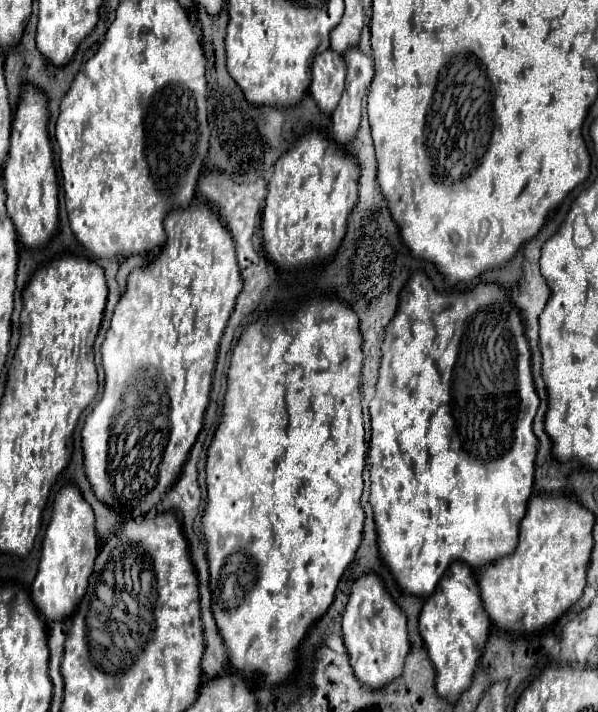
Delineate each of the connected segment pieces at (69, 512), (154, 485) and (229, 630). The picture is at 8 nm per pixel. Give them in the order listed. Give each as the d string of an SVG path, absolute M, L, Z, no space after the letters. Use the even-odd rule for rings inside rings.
M63 485L53 501L51 521L43 539L43 553L37 577L31 585L31 599L47 621L67 619L87 591L87 581L97 557L99 539L95 533L95 517L91 505L83 499L79 487Z
M191 203L187 209L173 209L165 219L165 233L167 241L159 257L147 267L133 269L127 277L127 289L115 307L101 345L105 391L87 417L81 433L85 473L93 491L101 503L109 505L123 517L145 515L177 481L177 475L203 427L219 339L241 291L233 237L221 219L217 219L211 205Z
M311 293L307 301L303 301L303 305L299 309L295 309L290 315L282 315L279 313L279 321L277 321L277 315L275 313L267 313L261 316L255 323L247 325L245 331L241 333L241 339L233 351L233 357L231 357L231 367L229 367L229 373L227 373L227 393L225 393L225 403L223 403L223 419L215 431L215 437L211 441L211 447L207 451L207 463L205 463L205 483L207 483L207 507L205 507L205 515L203 515L203 521L201 521L201 529L203 533L207 535L209 539L209 545L207 545L207 559L209 559L209 571L211 571L211 597L213 597L213 615L217 619L217 627L219 627L219 633L229 649L229 657L231 657L231 665L241 671L241 673L263 673L265 677L265 683L267 685L273 685L273 683L283 683L291 677L291 673L295 671L295 655L297 655L297 645L299 641L305 637L309 625L313 621L317 621L327 609L329 605L333 603L333 595L335 595L335 589L337 589L337 583L345 571L345 567L353 561L355 557L355 551L359 547L359 541L361 541L361 533L363 533L363 509L361 509L361 493L363 493L363 467L365 467L365 455L367 455L367 445L363 441L363 413L361 413L361 391L359 391L359 385L361 385L361 331L357 331L357 315L353 315L353 311L349 311L349 307L345 307L345 303L341 303L339 299L329 299L329 297L323 297L319 293Z

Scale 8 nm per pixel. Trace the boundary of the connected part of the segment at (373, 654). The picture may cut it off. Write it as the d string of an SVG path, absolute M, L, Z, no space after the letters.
M373 571L361 575L351 587L349 603L343 615L343 641L349 651L355 677L363 685L379 689L401 675L403 661L409 653L407 617Z

